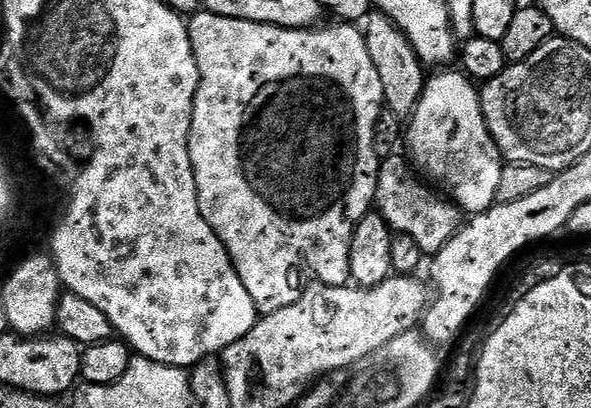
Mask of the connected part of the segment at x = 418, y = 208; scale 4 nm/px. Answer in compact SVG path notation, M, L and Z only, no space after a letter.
M402 155L387 157L379 164L376 209L394 233L408 235L424 255L439 253L464 224L463 210L449 197L431 188Z

